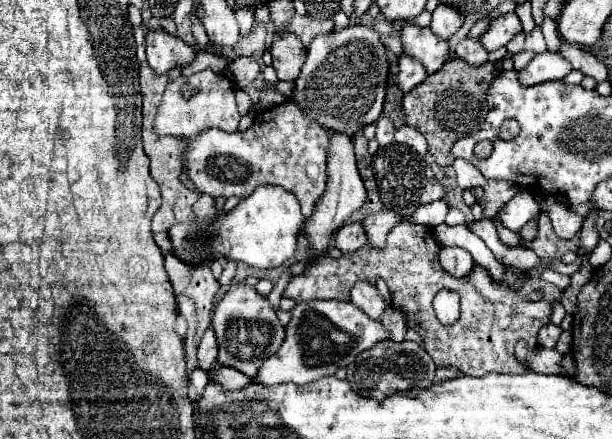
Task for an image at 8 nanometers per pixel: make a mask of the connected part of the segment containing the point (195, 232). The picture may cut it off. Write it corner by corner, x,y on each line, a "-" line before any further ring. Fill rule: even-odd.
260,186
240,204
214,220
210,218
190,218
186,222
174,224
168,230
168,240
172,252
186,266
208,264
218,256
230,258
234,262
244,262
256,268
274,268
282,266
296,252
296,238
304,216
300,204
290,192
276,186

